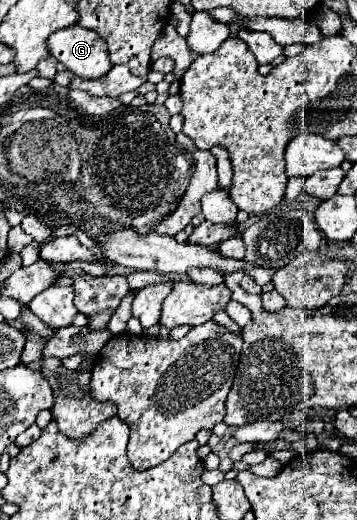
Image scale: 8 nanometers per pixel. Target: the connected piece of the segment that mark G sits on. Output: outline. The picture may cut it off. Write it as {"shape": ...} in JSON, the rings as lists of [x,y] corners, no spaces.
{"shape":[[[77,24],[53,32],[45,44],[51,56],[81,78],[101,78],[111,68],[105,40]]]}

